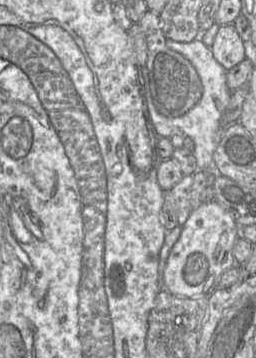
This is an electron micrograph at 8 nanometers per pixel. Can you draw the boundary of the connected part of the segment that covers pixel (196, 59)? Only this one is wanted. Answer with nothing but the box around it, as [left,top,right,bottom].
[142,37,232,169]

